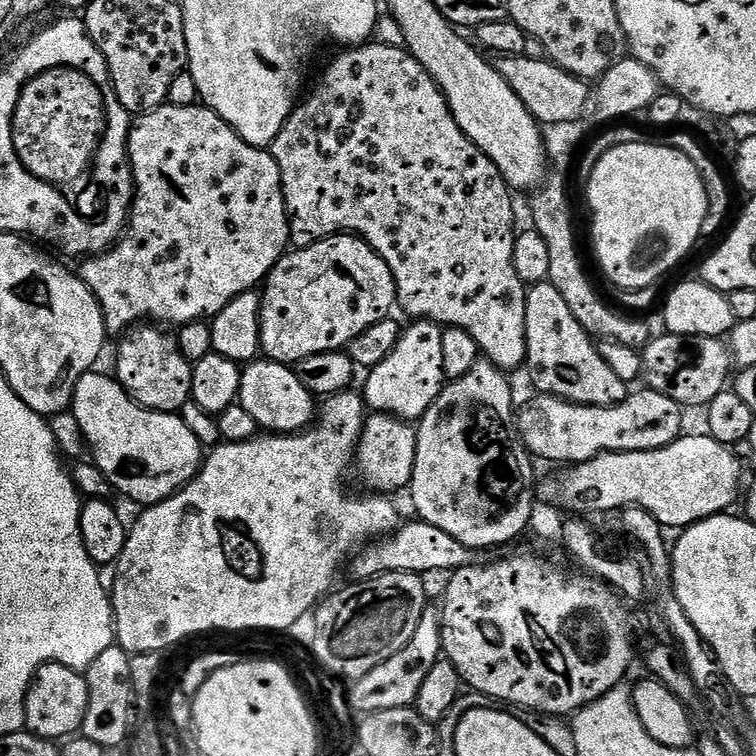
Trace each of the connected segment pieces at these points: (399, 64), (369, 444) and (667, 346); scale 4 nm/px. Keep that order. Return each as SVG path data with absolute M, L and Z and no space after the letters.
M365 42L349 47L328 69L324 77L316 84L312 93L305 95L302 102L293 108L290 118L282 126L276 141L270 145L270 151L280 171L280 181L284 191L284 204L288 208L288 227L290 240L296 248L305 248L327 236L351 234L365 240L390 266L396 283L396 303L399 311L412 316L413 321L431 320L444 328L466 330L474 342L478 342L481 353L491 364L495 364L506 374L512 374L515 368L523 369L528 359L526 346L526 285L518 278L514 270L514 242L518 235L516 212L512 209L512 196L508 184L502 178L498 166L466 138L458 126L454 114L448 105L434 78L416 61L411 52L404 48L395 48L379 42Z
M372 412L364 421L364 429L356 447L354 457L354 472L360 475L360 480L365 484L365 489L376 494L393 494L399 488L407 489L414 474L417 429L407 420L399 420L385 412Z
M673 336L649 339L642 349L642 380L651 391L666 394L685 409L703 409L718 393L725 391L734 372L731 347L718 336Z

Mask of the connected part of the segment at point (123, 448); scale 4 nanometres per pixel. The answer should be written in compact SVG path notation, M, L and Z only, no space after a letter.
M98 371L85 373L77 382L70 407L82 426L91 459L117 493L139 506L170 499L200 473L205 449L186 427L183 415L143 408L119 380Z

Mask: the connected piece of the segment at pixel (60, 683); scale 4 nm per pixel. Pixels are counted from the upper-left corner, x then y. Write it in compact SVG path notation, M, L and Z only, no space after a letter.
M46 663L32 676L24 703L25 729L50 741L73 737L83 729L86 708L89 706L87 677L61 663Z

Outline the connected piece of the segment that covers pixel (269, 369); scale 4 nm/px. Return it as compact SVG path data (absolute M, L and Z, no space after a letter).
M267 358L257 359L241 371L238 402L268 434L303 432L318 415L317 397L298 382L295 371L289 365L276 364Z

